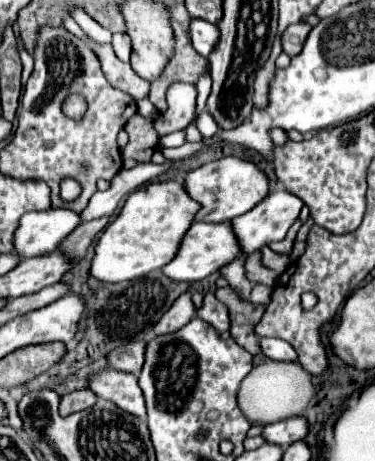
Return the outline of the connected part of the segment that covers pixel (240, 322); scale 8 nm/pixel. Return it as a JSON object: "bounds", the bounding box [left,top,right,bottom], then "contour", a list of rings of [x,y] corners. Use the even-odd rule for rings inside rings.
{"bounds":[216,286,266,354],"contour":[[[232,286],[218,288],[216,296],[230,308],[230,334],[232,338],[252,354],[258,354],[258,336],[254,334],[254,324],[262,318],[266,306],[258,306],[250,300],[238,296]]]}

